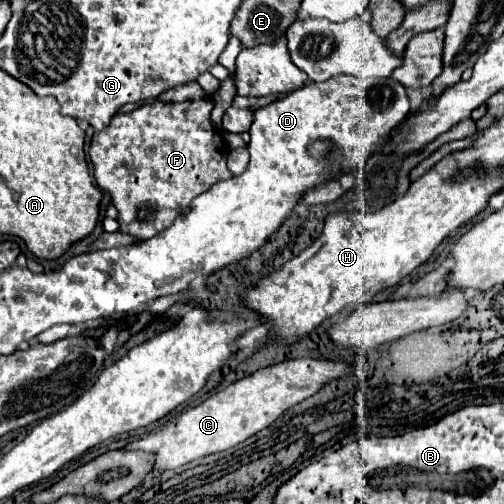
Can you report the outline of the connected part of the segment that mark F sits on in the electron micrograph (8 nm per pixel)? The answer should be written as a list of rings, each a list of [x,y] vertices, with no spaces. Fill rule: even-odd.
[[[210,98],[166,104],[166,102],[152,102],[144,104],[128,114],[116,114],[108,128],[96,132],[90,142],[90,160],[94,166],[94,178],[98,186],[112,196],[112,204],[118,210],[118,224],[120,232],[130,234],[138,240],[148,240],[154,232],[160,232],[172,224],[176,216],[180,216],[194,196],[206,192],[212,184],[220,180],[232,178],[232,172],[226,166],[228,146],[222,140],[220,132],[212,128],[210,112],[214,102]]]

